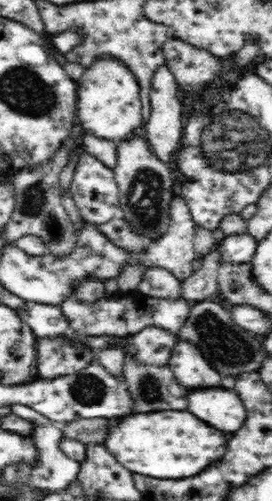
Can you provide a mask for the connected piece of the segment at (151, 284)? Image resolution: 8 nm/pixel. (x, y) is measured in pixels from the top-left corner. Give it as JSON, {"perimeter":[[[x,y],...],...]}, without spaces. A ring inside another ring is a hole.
{"perimeter":[[[149,267],[144,270],[138,291],[151,298],[180,300],[181,280],[166,269]]]}

